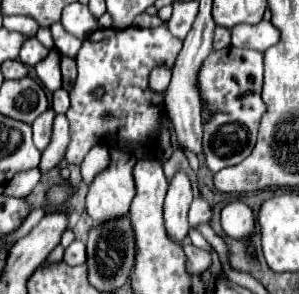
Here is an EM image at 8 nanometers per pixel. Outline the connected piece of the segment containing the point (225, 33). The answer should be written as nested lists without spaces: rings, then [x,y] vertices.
[[[218,26],[216,32],[214,32],[214,38],[216,38],[216,40],[214,40],[214,48],[216,48],[216,50],[230,46],[230,30],[224,30],[222,26]]]

